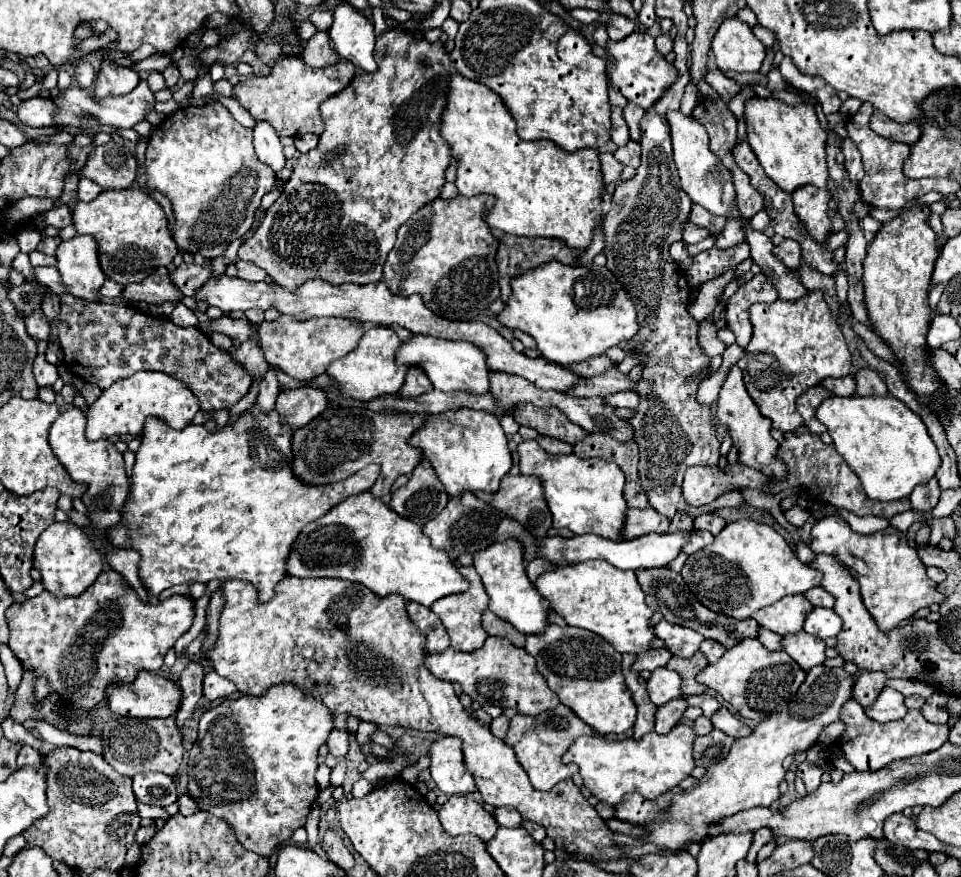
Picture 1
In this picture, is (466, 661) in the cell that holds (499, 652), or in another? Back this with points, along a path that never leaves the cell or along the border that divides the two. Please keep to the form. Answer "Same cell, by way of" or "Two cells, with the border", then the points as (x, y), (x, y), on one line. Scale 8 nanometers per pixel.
Same cell, by way of (484, 662)

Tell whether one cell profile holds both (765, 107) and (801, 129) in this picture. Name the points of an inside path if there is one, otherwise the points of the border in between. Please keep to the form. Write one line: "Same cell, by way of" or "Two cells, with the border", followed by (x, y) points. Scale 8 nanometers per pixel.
Same cell, by way of (782, 126)

